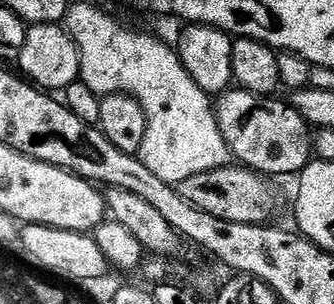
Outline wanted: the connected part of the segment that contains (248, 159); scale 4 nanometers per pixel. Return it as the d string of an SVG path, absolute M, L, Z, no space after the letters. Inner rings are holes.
M235 87L216 98L214 115L230 154L242 166L265 177L296 176L311 161L311 129L292 104L275 100L263 100L260 96Z

